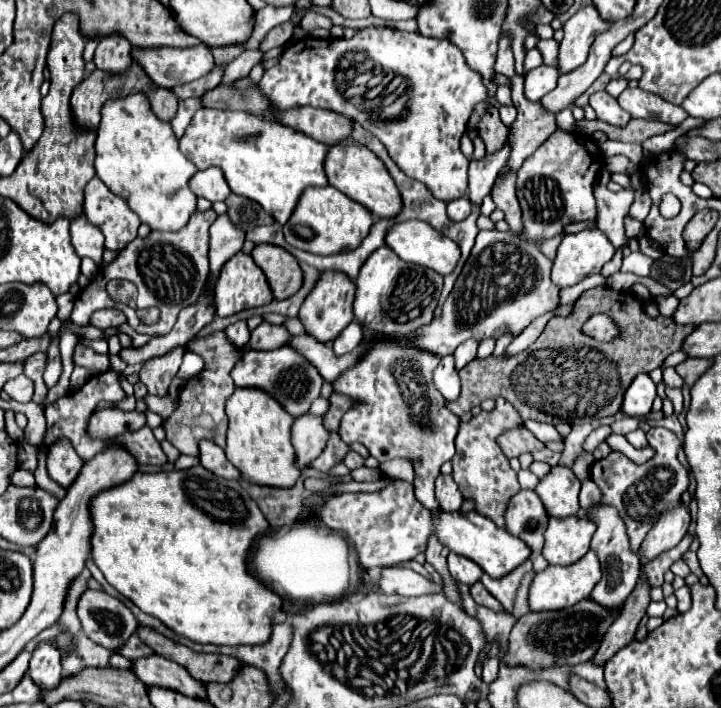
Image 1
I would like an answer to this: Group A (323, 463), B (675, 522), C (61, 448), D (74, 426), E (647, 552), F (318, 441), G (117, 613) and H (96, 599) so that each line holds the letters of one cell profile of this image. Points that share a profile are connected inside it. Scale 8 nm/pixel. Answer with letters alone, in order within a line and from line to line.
A
B E
C
D
F
G H

